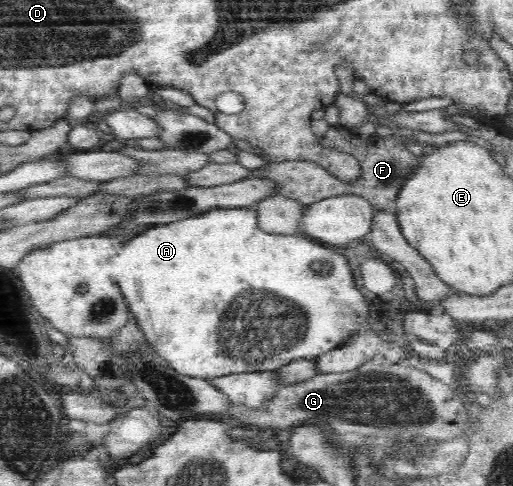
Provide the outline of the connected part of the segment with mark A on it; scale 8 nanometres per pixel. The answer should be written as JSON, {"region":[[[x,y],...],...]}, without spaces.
{"region":[[[252,207],[212,208],[196,216],[184,218],[182,221],[147,227],[125,242],[111,261],[113,277],[123,290],[131,316],[138,322],[140,332],[144,332],[144,338],[150,343],[150,348],[156,350],[156,354],[164,358],[170,368],[185,376],[208,380],[224,374],[272,372],[294,360],[317,358],[323,353],[331,352],[332,349],[346,344],[356,331],[365,329],[367,325],[364,323],[370,317],[368,303],[364,301],[364,295],[354,285],[354,275],[346,257],[338,255],[338,252],[334,253],[328,244],[312,243],[304,239],[304,235],[276,235],[265,232],[260,229],[259,214]]]}

